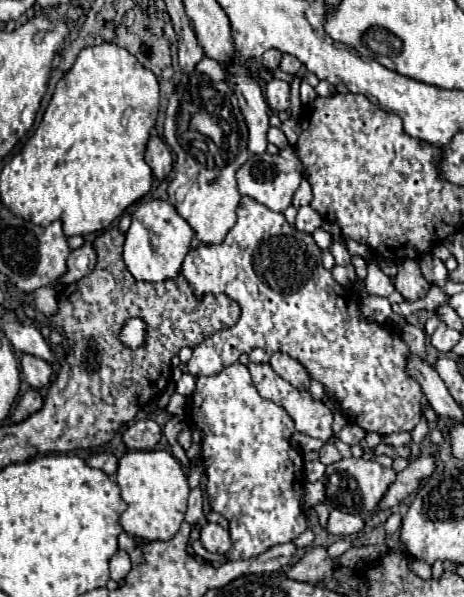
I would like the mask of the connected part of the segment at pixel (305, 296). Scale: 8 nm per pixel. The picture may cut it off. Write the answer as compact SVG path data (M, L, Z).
M243 196L237 208L237 224L229 230L225 240L221 244L199 244L191 248L181 272L197 296L221 292L241 306L241 316L235 326L213 334L193 348L193 358L187 362L189 374L197 378L219 374L225 366L231 366L241 354L249 354L253 348L263 348L269 354L283 352L301 362L311 378L325 386L351 424L385 436L393 432L411 432L419 424L423 392L417 380L407 374L409 346L389 324L361 318L359 292L333 280L331 270L325 270L321 264L321 250L313 236L291 226L281 212L273 212L253 198Z

